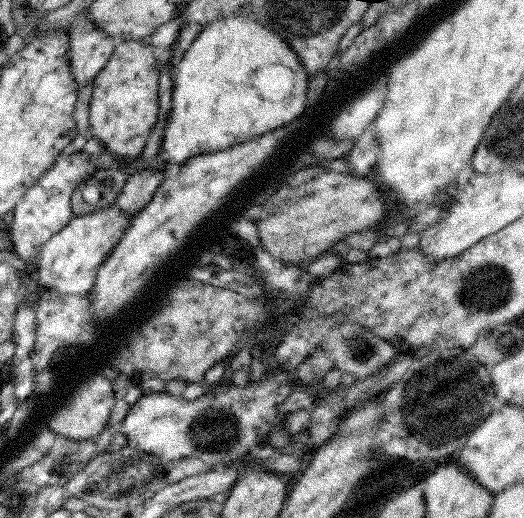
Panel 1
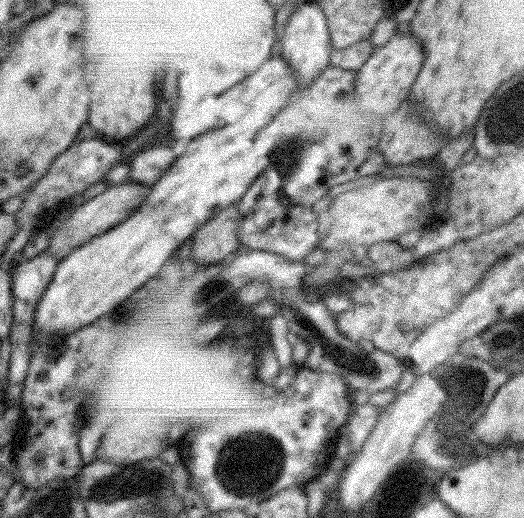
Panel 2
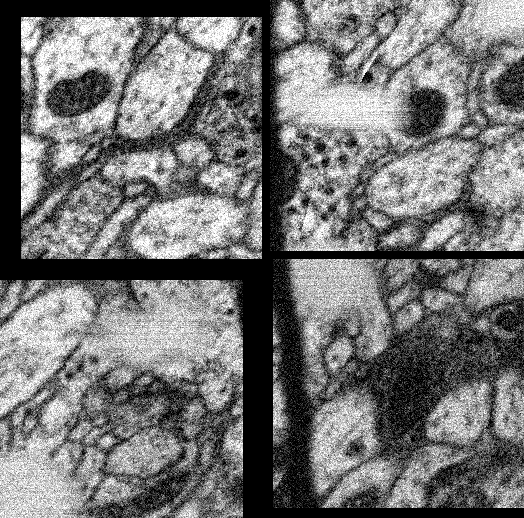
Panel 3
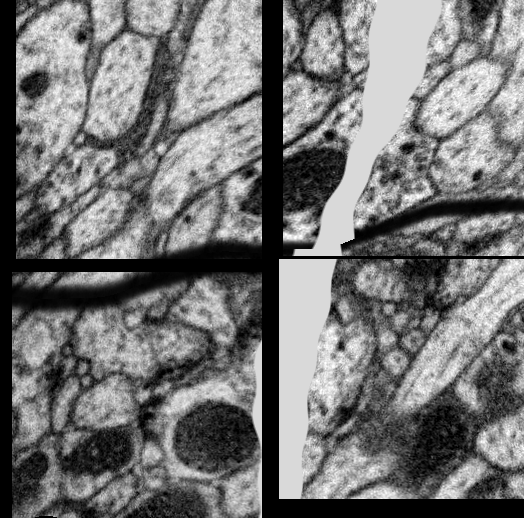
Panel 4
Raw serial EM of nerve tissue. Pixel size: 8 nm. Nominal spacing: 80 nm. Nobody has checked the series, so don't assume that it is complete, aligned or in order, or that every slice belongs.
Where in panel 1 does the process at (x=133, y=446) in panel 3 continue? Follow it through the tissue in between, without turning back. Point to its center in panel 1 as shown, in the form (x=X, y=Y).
(x=80, y=409)

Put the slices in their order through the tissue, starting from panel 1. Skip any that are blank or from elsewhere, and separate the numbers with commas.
1, 2, 4, 3

